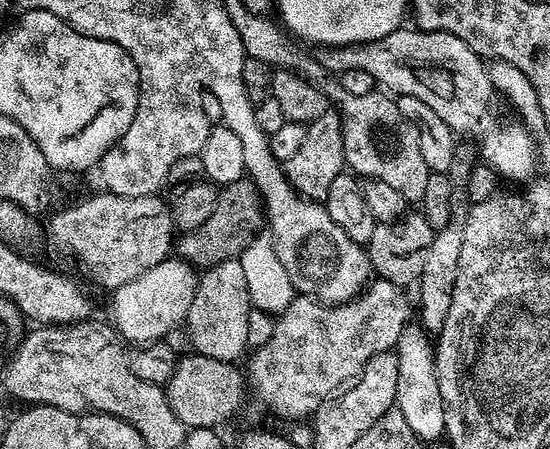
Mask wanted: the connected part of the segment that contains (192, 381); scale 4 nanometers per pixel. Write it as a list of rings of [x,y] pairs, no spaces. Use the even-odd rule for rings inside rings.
[[[197,353],[189,354],[176,360],[174,373],[169,377],[166,384],[166,394],[170,401],[170,409],[174,409],[174,417],[182,421],[185,429],[193,427],[219,428],[219,423],[224,423],[244,403],[244,391],[246,395],[246,375],[238,369],[235,362],[214,360],[213,357],[202,356]]]

